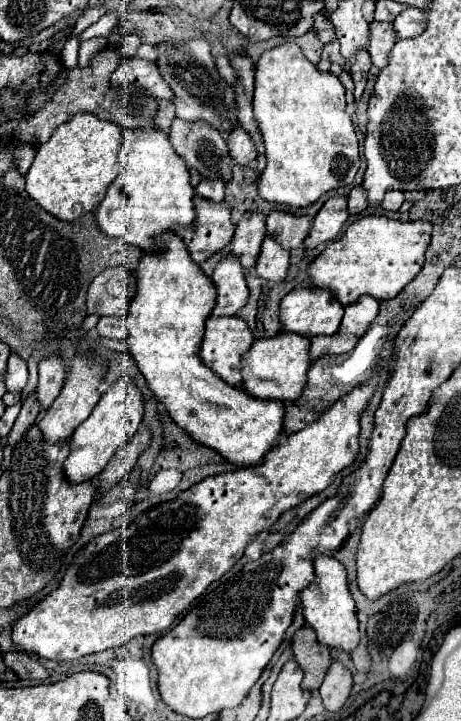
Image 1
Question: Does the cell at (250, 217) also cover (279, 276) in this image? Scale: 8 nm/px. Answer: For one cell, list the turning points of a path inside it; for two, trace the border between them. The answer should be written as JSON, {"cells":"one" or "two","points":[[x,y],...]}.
{"cells":"two","points":[[254,272],[254,269],[257,265],[258,257],[261,253],[262,241],[265,239],[266,235]]}

